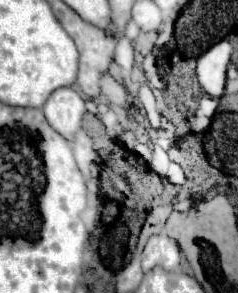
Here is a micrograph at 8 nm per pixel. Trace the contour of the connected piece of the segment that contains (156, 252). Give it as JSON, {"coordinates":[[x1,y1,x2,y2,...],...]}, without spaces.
{"coordinates":[[151,236,149,242,145,244,145,250,143,250,143,272,155,268,155,266,161,266,163,270,177,270,179,268,179,262,181,262,181,252,179,252,179,246,173,238,169,236]]}

